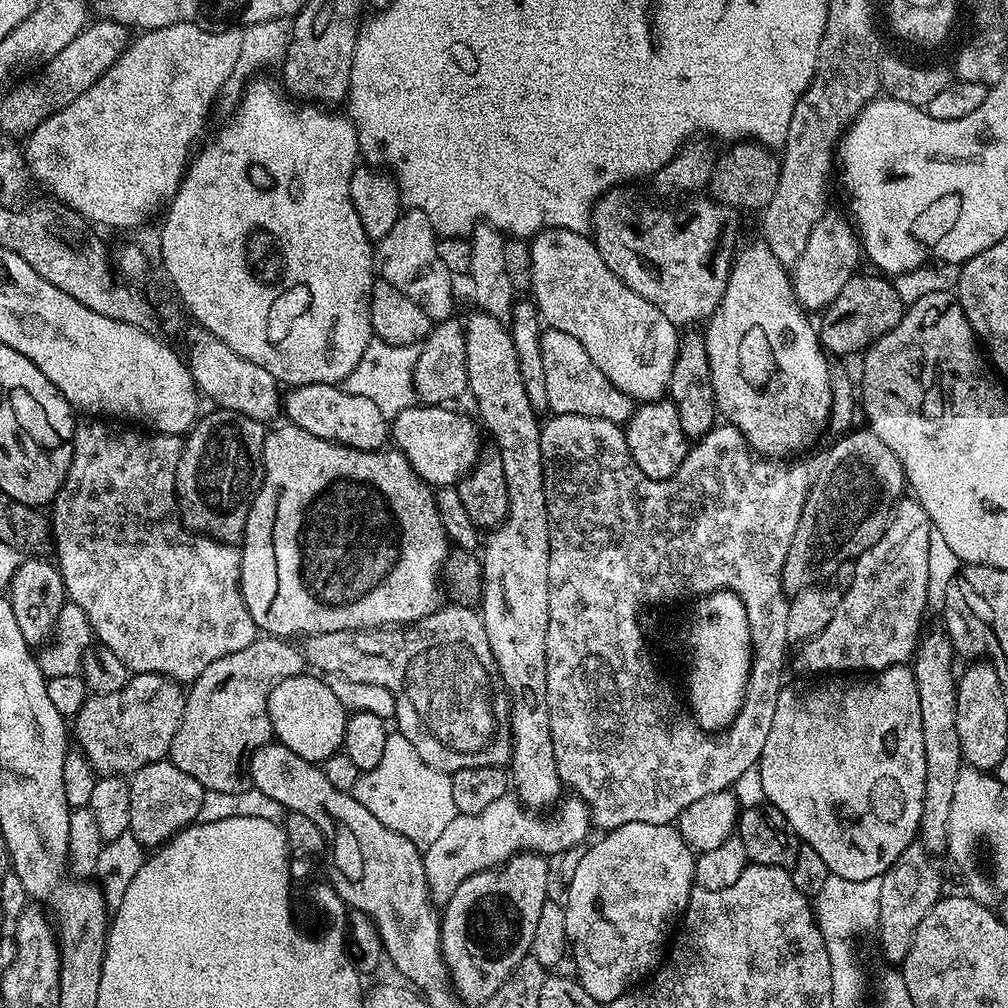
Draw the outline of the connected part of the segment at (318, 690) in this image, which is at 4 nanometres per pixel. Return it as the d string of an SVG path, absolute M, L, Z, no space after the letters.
M301 674L279 680L270 690L268 713L272 723L272 735L285 744L298 758L306 758L312 764L328 760L344 746L344 731L349 713L330 691L327 679L319 675Z

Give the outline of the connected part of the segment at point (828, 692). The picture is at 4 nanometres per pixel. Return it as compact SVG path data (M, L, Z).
M895 664L893 668L883 668L875 674L865 675L865 680L847 680L841 674L832 674L821 684L813 686L809 692L795 692L791 686L780 689L778 707L774 709L774 723L770 725L770 735L766 737L766 746L762 749L758 773L763 799L772 804L786 818L786 822L796 832L803 843L818 850L822 862L826 862L829 873L850 882L862 882L866 878L883 876L894 858L906 850L917 839L920 819L924 809L924 791L926 790L926 746L922 746L922 706L918 703L918 686L911 667Z

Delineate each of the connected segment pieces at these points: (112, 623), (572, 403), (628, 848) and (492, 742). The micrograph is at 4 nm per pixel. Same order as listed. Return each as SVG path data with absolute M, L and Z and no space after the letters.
M83 422L77 423L76 430L72 433L72 461L70 462L70 470L66 474L64 485L58 490L56 499L53 500L50 505L50 540L53 545L56 543L56 556L54 555L54 560L64 579L64 591L67 599L71 601L71 603L82 606L82 610L86 614L86 618L92 627L93 637L95 637L99 643L106 645L110 650L114 650L114 654L118 654L118 658L122 658L122 662L126 662L129 673L153 672L156 675L168 676L169 679L176 681L181 686L191 685L192 681L198 678L198 674L202 674L202 670L206 670L206 666L210 666L210 662L214 662L218 658L226 658L226 654L234 654L238 650L250 646L258 639L256 623L254 622L254 618L250 618L250 610L246 610L246 602L240 593L240 548L234 544L224 544L220 540L212 540L208 536L201 536L198 532L191 532L188 528L184 527L183 522L181 522L178 505L176 503L176 471L178 470L178 458L184 449L181 437L171 436L165 432L158 431L153 431L151 434L144 430L132 430L136 432L127 432L127 430L124 429L127 427L113 426L108 422L88 423L92 424L83 424Z
M545 327L540 334L542 342L542 366L546 373L546 398L548 407L557 416L582 414L590 418L602 418L623 425L634 411L634 401L627 396L610 378L594 366L590 355L573 335Z
M630 822L626 826L618 826L605 831L601 836L604 837L593 848L585 847L579 853L579 855L581 854L580 861L577 862L576 869L572 872L572 881L568 884L568 900L566 899L564 904L564 913L566 914L566 934L570 945L570 956L576 959L575 979L579 980L586 990L586 994L590 994L590 998L594 998L600 1005L606 1006L611 1000L617 1000L633 986L639 985L645 978L651 977L665 959L665 948L673 935L674 925L683 917L684 907L688 904L688 899L696 882L697 853L683 840L679 829L672 824Z
M449 603L426 618L407 626L366 628L358 632L338 630L334 634L314 634L303 641L305 661L320 674L342 674L354 682L374 682L386 686L396 699L396 720L399 731L418 750L422 762L434 770L449 774L473 768L504 768L512 759L512 709L502 674L486 638L484 619L475 607Z

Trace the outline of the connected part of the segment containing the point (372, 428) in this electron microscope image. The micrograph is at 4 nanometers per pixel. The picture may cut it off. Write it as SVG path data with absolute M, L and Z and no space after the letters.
M302 384L289 387L282 400L282 412L288 415L285 416L287 423L297 424L318 438L345 444L348 448L379 452L390 440L390 420L383 416L382 411L369 398L348 393L344 386Z

